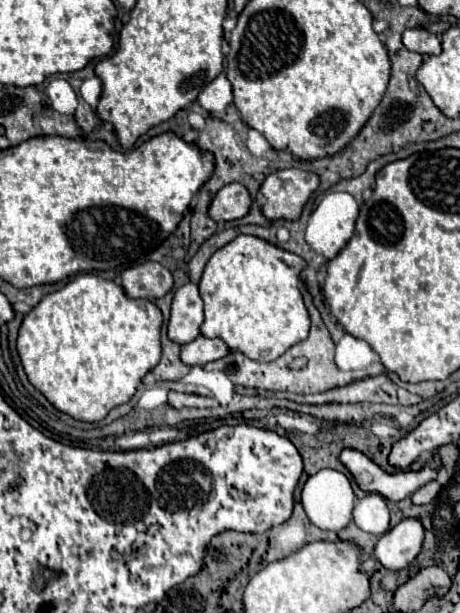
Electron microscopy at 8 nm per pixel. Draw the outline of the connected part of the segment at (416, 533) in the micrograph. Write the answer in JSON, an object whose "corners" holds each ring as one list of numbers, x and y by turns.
{"corners":[[403,519,393,529,389,529,375,545,375,559,387,569,405,569,409,567,423,549,425,531,419,519]]}

